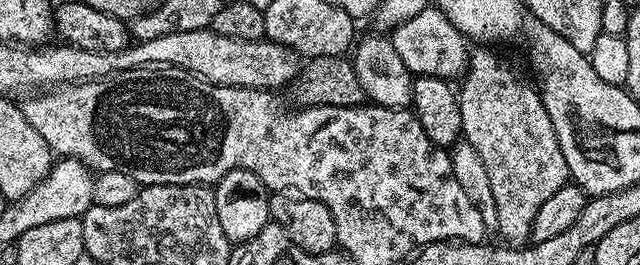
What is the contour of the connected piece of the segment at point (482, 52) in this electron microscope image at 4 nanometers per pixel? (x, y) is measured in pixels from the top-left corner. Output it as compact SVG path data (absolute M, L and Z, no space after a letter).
M477 46L468 53L467 67L457 92L457 105L461 115L461 130L464 139L479 150L479 158L483 166L487 166L487 174L491 178L491 194L495 194L495 214L499 214L496 226L498 233L510 236L510 241L525 242L533 235L535 214L555 190L559 190L570 179L569 167L563 158L563 150L559 150L559 142L555 138L555 126L551 126L551 118L541 101L532 79L524 80L507 61L496 56L489 46Z

